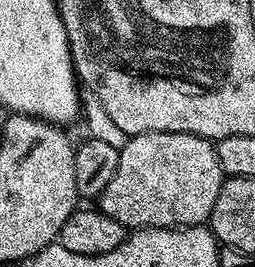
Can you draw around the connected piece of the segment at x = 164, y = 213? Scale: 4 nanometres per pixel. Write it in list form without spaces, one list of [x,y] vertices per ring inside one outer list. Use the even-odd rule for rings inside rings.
[[[148,132],[127,137],[124,148],[118,151],[120,164],[108,188],[96,199],[97,209],[103,210],[112,220],[120,220],[127,231],[169,226],[201,226],[209,223],[212,204],[220,196],[224,175],[220,168],[217,145],[209,138],[192,136],[188,132]]]

